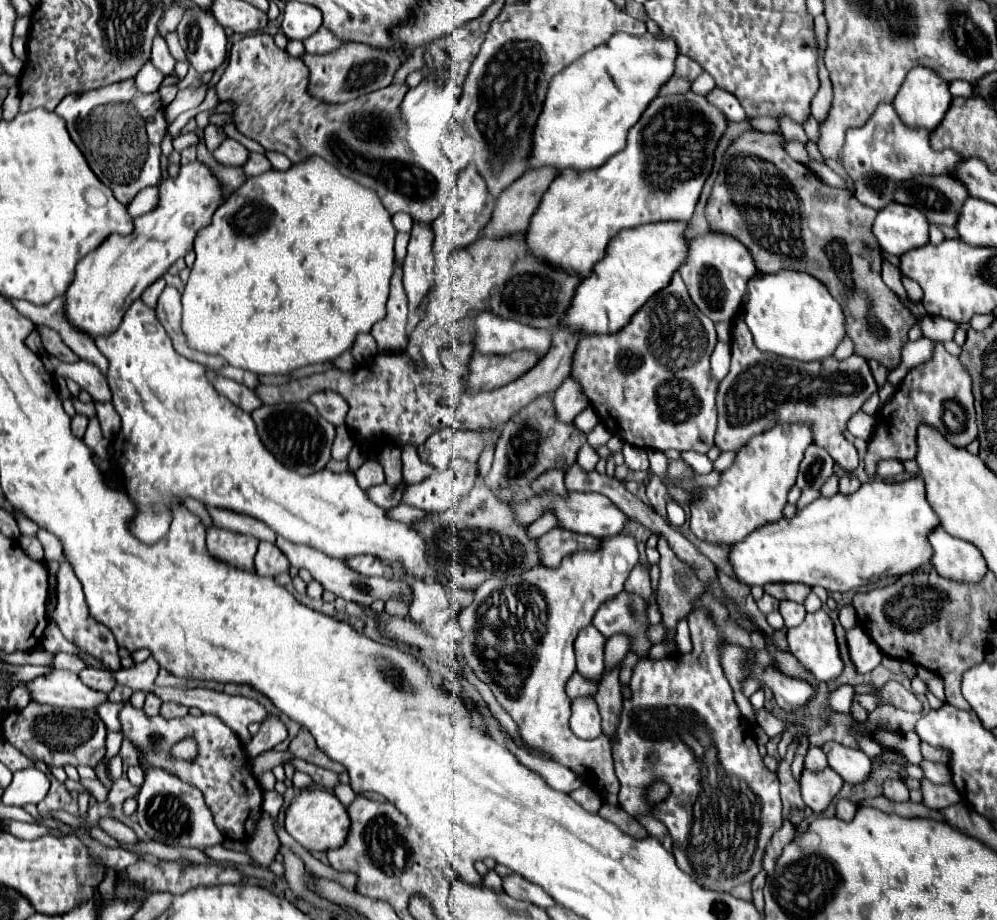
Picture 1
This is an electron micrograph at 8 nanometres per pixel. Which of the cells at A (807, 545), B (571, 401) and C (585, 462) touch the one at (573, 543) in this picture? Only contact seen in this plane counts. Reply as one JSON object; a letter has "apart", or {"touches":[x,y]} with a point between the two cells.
{"A":"apart","B":"apart","C":"apart"}

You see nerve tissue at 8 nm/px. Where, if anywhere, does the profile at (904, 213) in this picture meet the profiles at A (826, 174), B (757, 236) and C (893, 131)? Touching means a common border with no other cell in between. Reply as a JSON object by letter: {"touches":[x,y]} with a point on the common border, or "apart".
{"A":"apart","B":{"touches":[874,233]},"C":{"touches":[885,204]}}

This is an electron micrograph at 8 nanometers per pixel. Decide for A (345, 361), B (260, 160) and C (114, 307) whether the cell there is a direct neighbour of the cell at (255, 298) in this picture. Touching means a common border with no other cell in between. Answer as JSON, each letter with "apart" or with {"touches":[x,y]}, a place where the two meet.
{"A":{"touches":[340,355]},"B":{"touches":[260,173]},"C":{"touches":[208,222]}}

